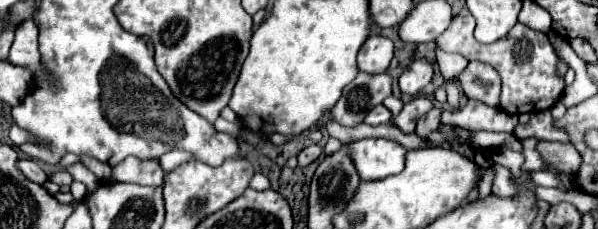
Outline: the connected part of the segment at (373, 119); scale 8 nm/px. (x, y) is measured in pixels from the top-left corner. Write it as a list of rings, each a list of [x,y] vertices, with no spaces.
[[[376,105],[368,115],[366,115],[366,123],[368,125],[380,125],[380,123],[388,123],[392,119],[392,113],[384,107],[384,105]]]

